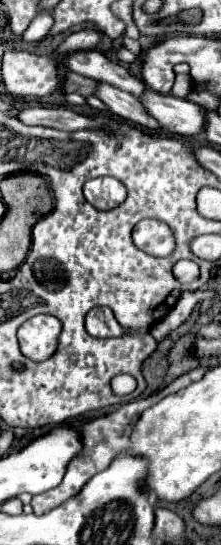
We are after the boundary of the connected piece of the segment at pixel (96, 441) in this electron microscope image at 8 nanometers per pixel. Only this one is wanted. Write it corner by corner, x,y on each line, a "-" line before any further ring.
195,368
195,370
191,370
191,372
183,374
183,376
179,376
177,380
173,380
173,382
171,382
169,386
165,386
163,390
159,390
159,392
155,392
155,394
151,394
151,396
147,396
147,398
137,398
137,400
133,400
133,402
129,402
129,404
123,404
119,410
115,410
115,412
111,412
111,414
107,414
107,416
99,416
99,418
93,418
91,422
87,422
87,424
83,426
83,452
81,452
77,458
73,458
73,462
69,462
67,474
65,474
63,482
61,482
57,488
33,496
33,500
31,500
33,512
35,512
37,516
41,516
41,514
45,514
45,512
57,508
59,504
63,504
67,498
73,498
73,494
79,494
79,490
85,486
85,482
87,482
89,478
93,478
97,472
105,470
119,454
123,454
125,450
129,450
129,438
131,438
133,426
137,424
137,418
139,418
147,408
151,408
153,404
157,404
157,402
163,400
165,396
169,396
169,394
173,394
173,392
177,392
177,390
189,386
191,382
199,380
203,374
205,374
205,368

